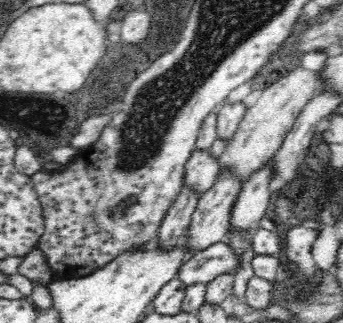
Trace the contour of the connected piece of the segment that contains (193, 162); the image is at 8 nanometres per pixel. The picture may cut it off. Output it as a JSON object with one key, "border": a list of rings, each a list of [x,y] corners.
{"border":[[[194,150],[186,163],[184,185],[201,199],[216,182],[217,158],[211,157],[207,150]]]}

